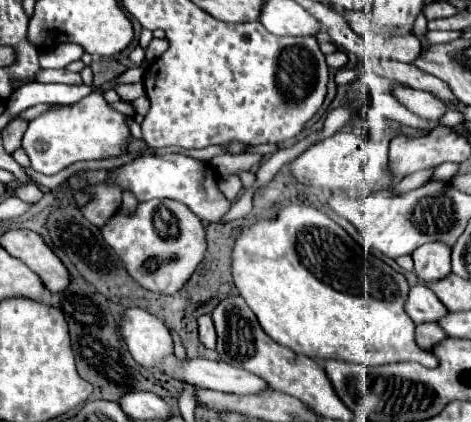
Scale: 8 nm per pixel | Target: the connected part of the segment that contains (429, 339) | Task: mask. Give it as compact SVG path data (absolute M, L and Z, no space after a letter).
M421 324L415 330L417 334L417 344L425 350L433 350L433 346L437 346L441 340L447 338L445 330L439 324Z

